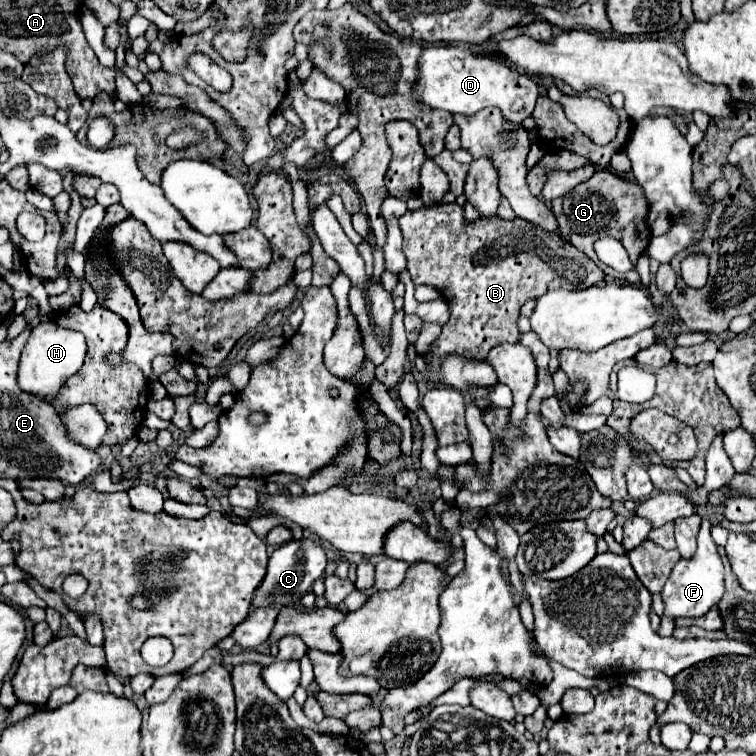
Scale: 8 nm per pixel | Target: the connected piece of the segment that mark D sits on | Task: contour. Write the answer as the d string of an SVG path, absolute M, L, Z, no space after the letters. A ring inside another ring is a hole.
M440 46L426 48L422 52L414 98L432 108L464 116L472 116L482 108L496 106L500 108L504 120L522 124L522 120L532 114L532 106L538 98L538 84L532 76L516 72L504 60L462 46Z

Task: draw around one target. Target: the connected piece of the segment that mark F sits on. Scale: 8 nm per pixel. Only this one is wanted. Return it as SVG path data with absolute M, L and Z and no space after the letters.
M704 518L700 534L698 534L696 554L692 554L692 558L680 558L666 580L666 586L662 590L664 614L662 614L662 622L656 630L660 636L672 634L676 618L704 616L724 596L724 566L722 566L722 558L718 554L718 546L714 544L714 540L710 536L710 526L712 526L712 522L708 518Z

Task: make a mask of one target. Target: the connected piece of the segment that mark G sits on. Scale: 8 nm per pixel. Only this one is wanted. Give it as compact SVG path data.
M598 170L598 172L594 172L594 176L588 182L582 182L570 194L554 200L554 214L556 214L558 226L560 226L560 232L564 234L564 238L568 238L568 242L572 246L582 250L590 260L594 260L604 270L606 276L628 282L628 284L640 282L640 276L636 270L620 274L620 272L604 266L594 252L594 242L602 236L614 236L616 240L620 240L630 256L630 262L636 262L638 256L646 250L646 246L650 242L650 230L648 230L648 222L646 222L648 202L644 198L640 186L630 184L624 178L618 178L608 170Z

